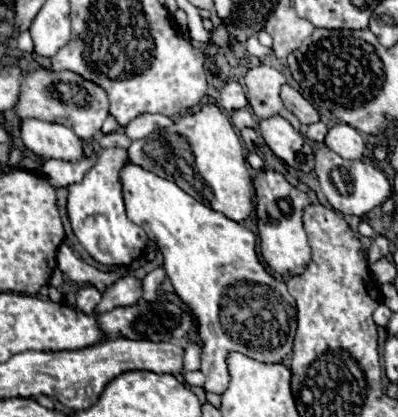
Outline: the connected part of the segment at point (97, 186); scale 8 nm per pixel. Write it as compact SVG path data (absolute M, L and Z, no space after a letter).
M104 149L96 165L84 175L80 183L68 187L68 219L80 245L100 265L122 265L128 267L146 247L146 233L138 225L130 223L124 211L124 199L120 189L120 167L128 159L126 149Z

